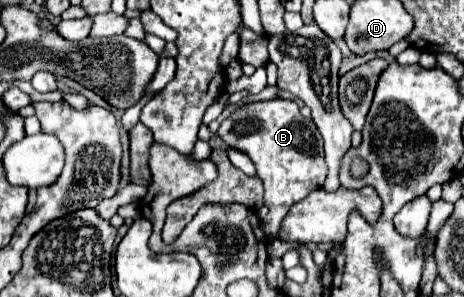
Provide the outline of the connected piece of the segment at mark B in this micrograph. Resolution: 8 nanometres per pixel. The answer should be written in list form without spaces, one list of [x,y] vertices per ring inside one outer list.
[[[278,98],[238,108],[220,124],[218,134],[230,148],[246,152],[254,162],[258,178],[264,182],[264,202],[270,208],[262,226],[268,238],[278,238],[290,206],[324,184],[326,162],[322,156],[322,136],[316,124],[300,114],[296,102]]]

